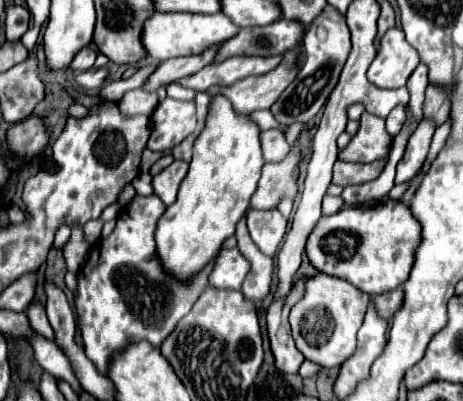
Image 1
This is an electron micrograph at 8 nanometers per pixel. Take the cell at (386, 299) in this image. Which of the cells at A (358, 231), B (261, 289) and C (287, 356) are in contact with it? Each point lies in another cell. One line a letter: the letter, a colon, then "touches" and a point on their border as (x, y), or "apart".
A: touches (385, 291)
B: apart
C: apart

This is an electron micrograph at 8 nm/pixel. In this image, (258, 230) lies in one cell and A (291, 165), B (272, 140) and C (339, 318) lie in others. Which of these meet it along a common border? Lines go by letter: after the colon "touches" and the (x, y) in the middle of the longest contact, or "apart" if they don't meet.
A: touches (262, 209)
B: apart
C: apart

